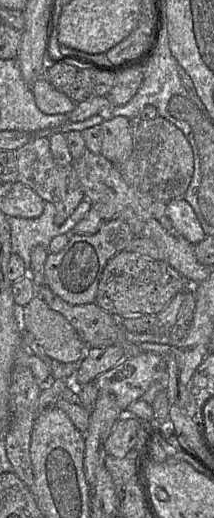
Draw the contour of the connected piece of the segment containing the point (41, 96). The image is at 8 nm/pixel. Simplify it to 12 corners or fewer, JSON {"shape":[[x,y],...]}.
{"shape":[[44,76],[32,85],[37,107],[45,114],[69,114],[75,102]]}

